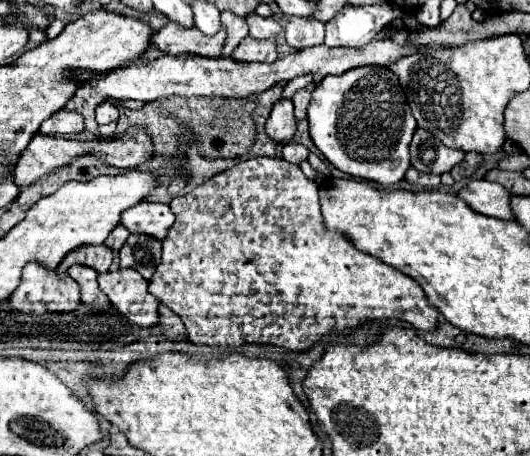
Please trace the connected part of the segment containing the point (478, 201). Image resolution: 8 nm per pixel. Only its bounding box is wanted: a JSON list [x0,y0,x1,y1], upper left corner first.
[457,180,513,220]

